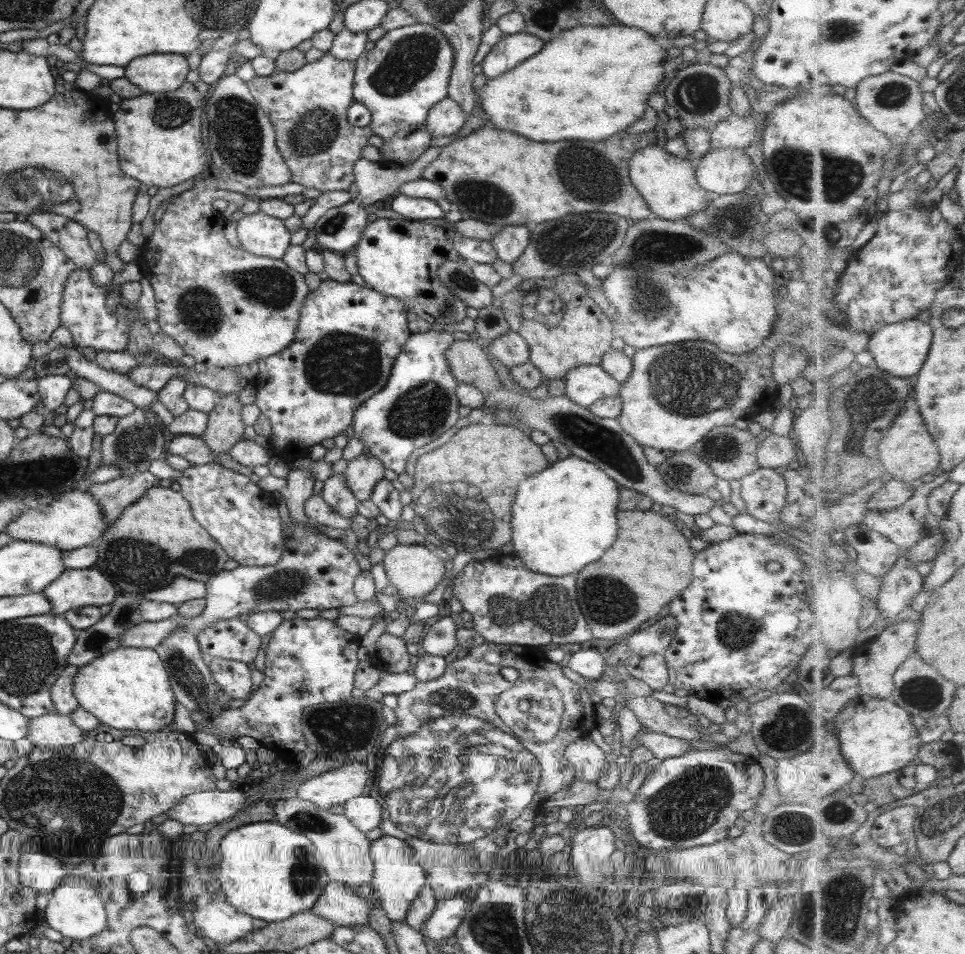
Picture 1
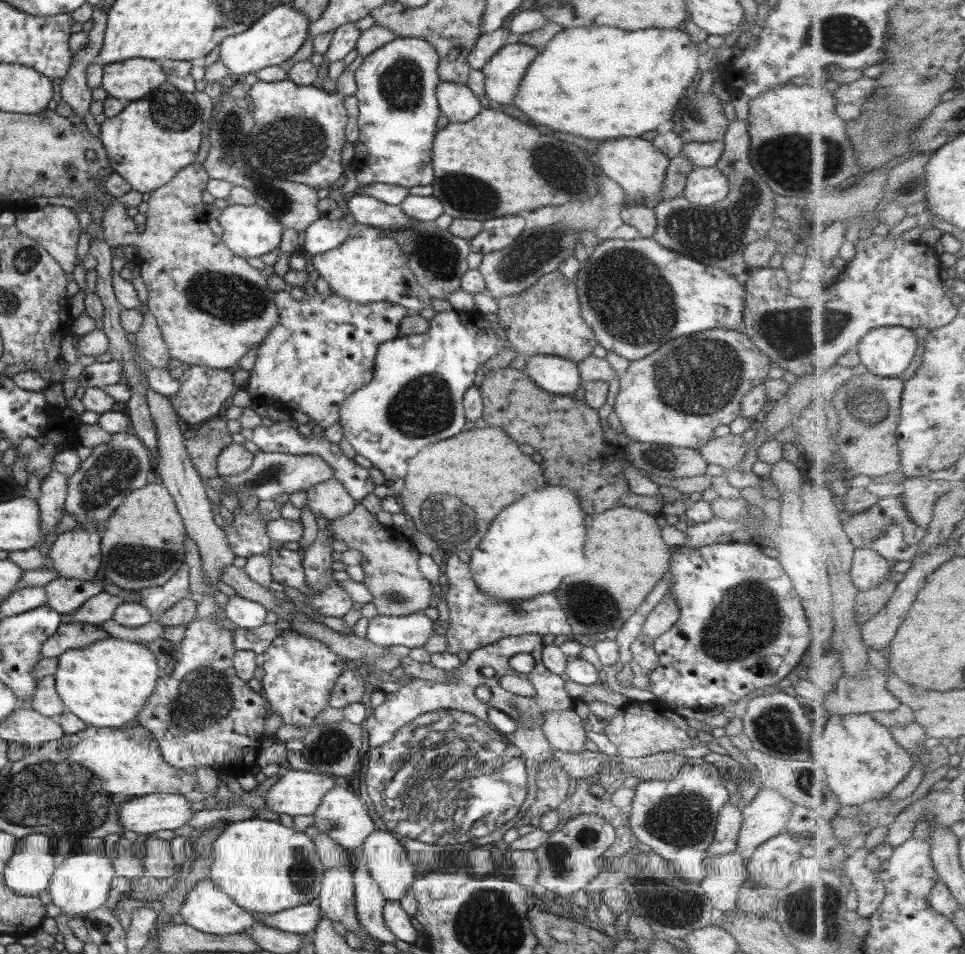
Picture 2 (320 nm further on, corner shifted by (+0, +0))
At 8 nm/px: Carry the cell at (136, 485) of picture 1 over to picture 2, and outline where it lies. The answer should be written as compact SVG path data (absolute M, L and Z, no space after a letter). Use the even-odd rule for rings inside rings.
M95 521L95 523L83 523L83 525L77 525L72 531L63 532L59 534L57 538L55 538L55 542L51 544L51 548L49 548L49 553L47 557L49 557L49 561L51 561L51 569L55 569L57 575L63 579L75 579L75 580L83 580L83 581L91 581L95 579L95 575L97 574L97 570L101 567L100 562L100 540L99 535L96 531L96 525L99 521Z

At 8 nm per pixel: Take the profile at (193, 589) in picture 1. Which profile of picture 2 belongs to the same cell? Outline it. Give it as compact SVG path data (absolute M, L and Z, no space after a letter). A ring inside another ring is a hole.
M104 591L87 598L75 612L67 613L62 622L84 622L85 624L100 625L105 620L112 618L115 608L125 604L123 598L110 596Z

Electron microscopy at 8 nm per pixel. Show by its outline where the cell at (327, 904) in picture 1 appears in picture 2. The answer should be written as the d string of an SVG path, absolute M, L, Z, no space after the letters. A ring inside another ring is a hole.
M315 900L271 914L255 911L249 911L248 913L253 917L254 922L260 920L265 926L291 934L306 934L314 929L322 911L318 908Z

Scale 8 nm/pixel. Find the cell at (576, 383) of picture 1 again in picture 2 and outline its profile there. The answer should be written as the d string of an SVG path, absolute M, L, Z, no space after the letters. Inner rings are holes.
M558 356L526 357L523 371L541 390L556 395L572 396L582 382L576 363Z

